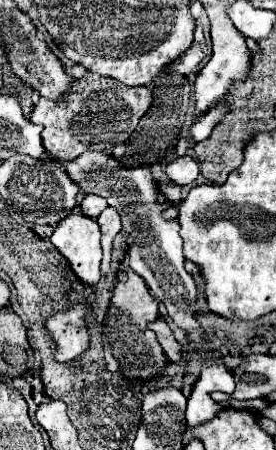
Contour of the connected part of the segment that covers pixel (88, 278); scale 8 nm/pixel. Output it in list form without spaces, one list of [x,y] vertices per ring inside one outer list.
[[[85,215],[63,219],[51,235],[53,247],[69,261],[77,279],[87,287],[95,287],[101,277],[99,241],[101,241],[99,225]]]

